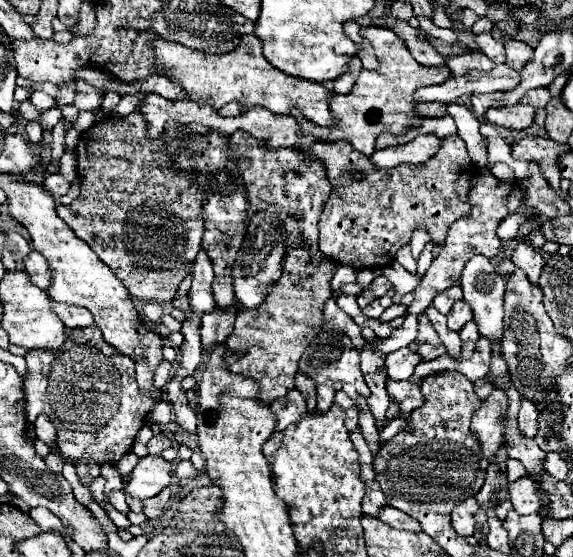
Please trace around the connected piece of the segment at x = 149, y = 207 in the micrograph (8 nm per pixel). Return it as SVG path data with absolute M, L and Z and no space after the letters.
M137 108L129 116L123 116L123 118L119 118L119 116L105 116L105 118L101 118L91 128L81 132L81 138L79 138L79 142L75 146L75 154L77 154L77 178L79 178L79 184L81 184L81 192L79 192L79 196L69 206L57 204L57 214L123 280L123 284L129 288L129 294L139 298L139 300L159 302L159 304L173 300L181 280L193 270L193 260L195 260L195 256L197 256L197 252L201 248L201 238L203 238L203 218L201 218L201 212L203 212L203 200L207 198L207 192L203 192L201 188L195 188L191 184L191 180L189 180L191 172L183 174L183 172L175 172L175 168L171 168L171 156L175 156L175 152L179 152L179 148L185 148L195 136L199 136L199 134L189 132L189 134L183 134L183 136L175 136L171 140L165 140L165 136L149 138L149 134L147 134L147 120L145 120L143 112Z

